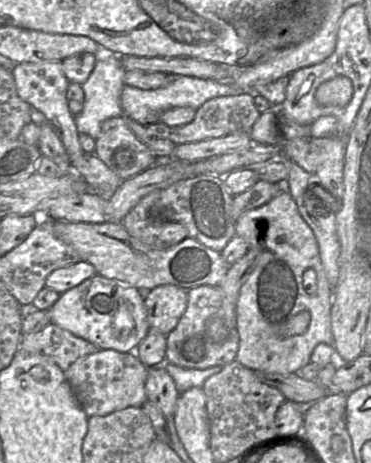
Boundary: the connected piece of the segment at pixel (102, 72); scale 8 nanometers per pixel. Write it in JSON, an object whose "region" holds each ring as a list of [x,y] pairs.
{"region":[[[101,53],[90,76],[82,84],[84,106],[82,111],[75,116],[79,133],[88,134],[97,139],[101,133],[101,125],[105,120],[123,115],[120,95],[124,87],[124,77],[125,70],[121,63],[121,56],[112,53]]]}

